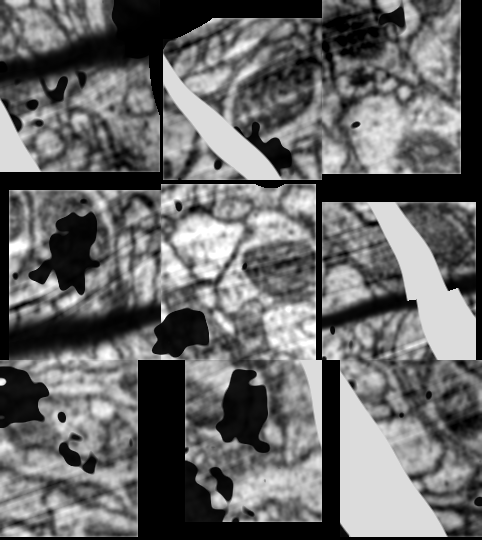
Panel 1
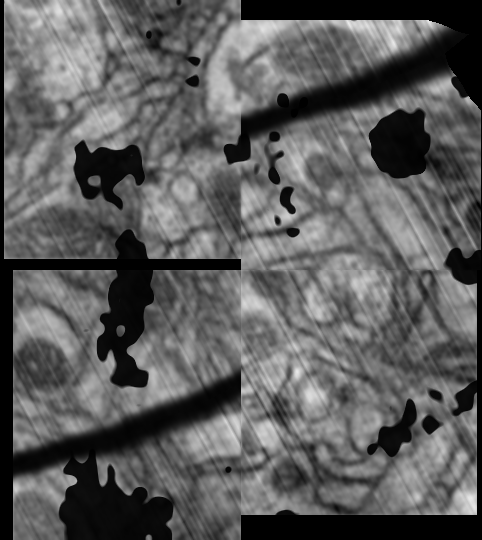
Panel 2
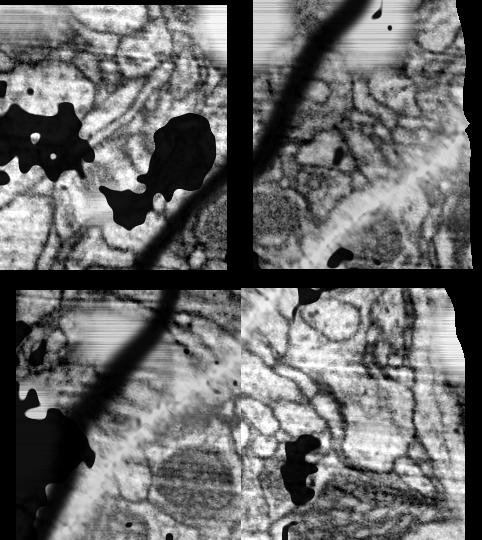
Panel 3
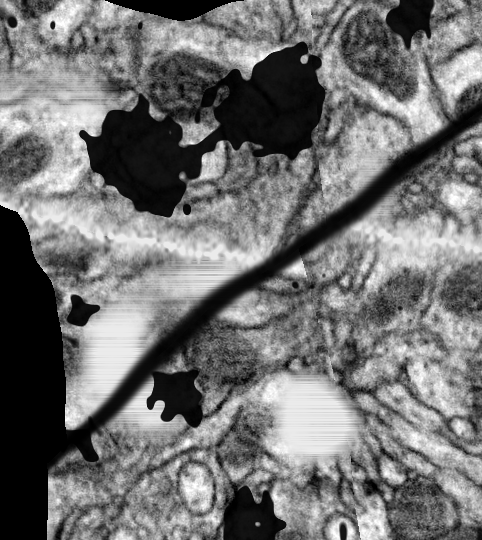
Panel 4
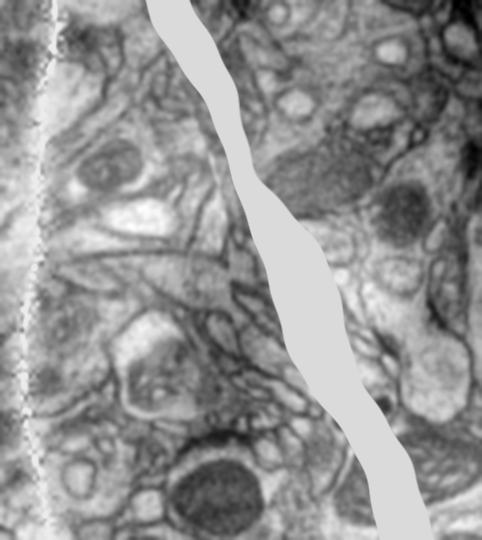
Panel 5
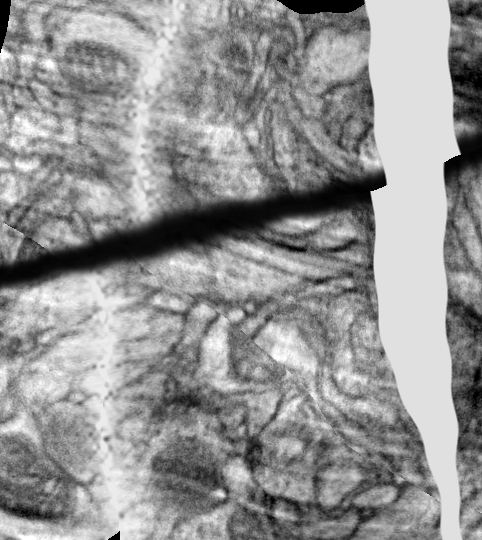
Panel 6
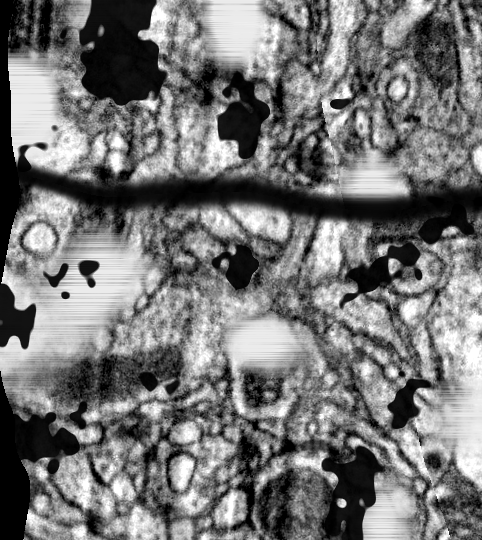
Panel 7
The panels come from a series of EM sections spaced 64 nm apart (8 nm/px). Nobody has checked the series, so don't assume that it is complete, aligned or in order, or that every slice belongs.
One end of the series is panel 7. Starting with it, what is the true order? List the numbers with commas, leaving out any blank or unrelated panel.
7, 5, 3, 6, 2, 4, 1

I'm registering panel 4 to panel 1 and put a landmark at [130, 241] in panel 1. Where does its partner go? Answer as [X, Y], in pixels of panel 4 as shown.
[334, 323]

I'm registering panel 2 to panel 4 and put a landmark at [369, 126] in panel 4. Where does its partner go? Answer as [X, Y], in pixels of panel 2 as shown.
[159, 385]

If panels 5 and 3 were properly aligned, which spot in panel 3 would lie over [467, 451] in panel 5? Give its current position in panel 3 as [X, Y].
[400, 501]

